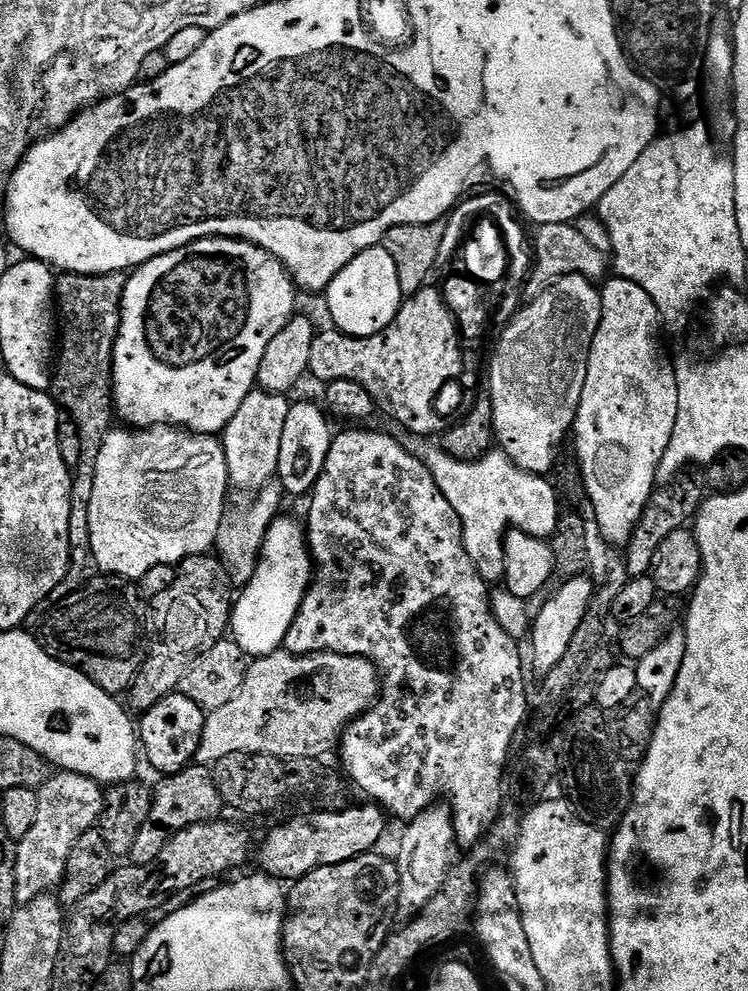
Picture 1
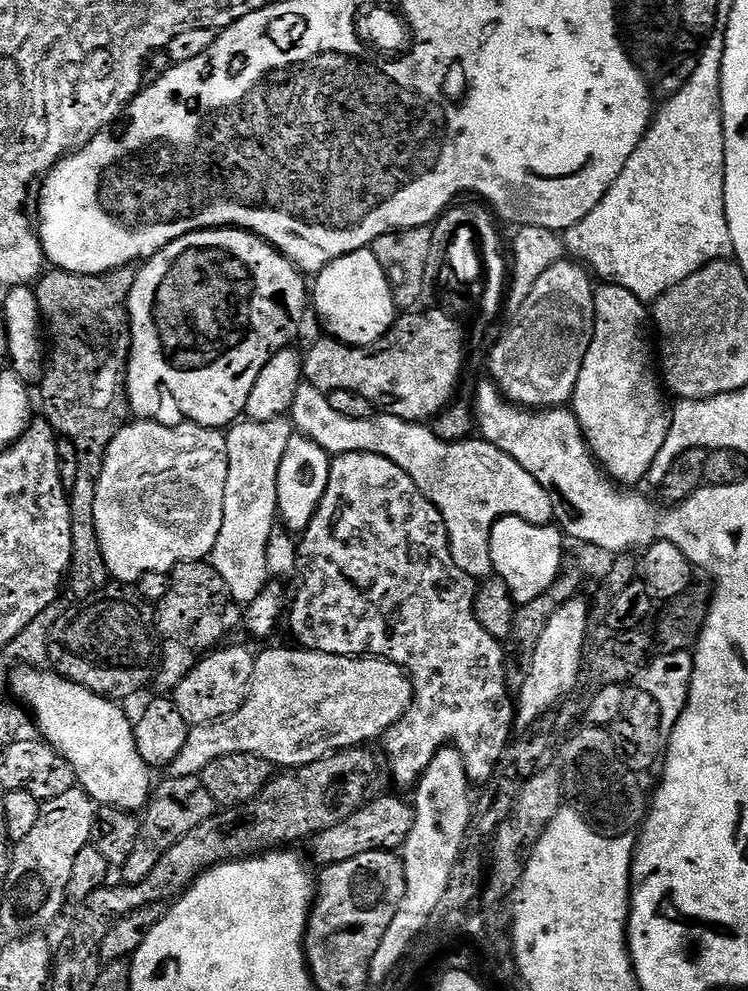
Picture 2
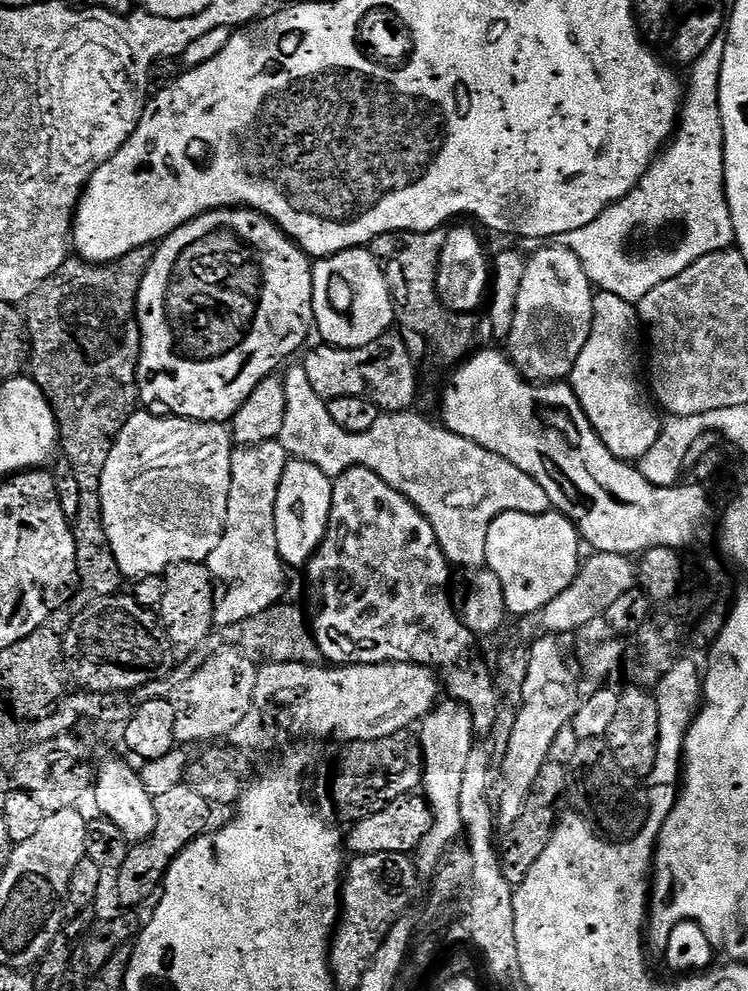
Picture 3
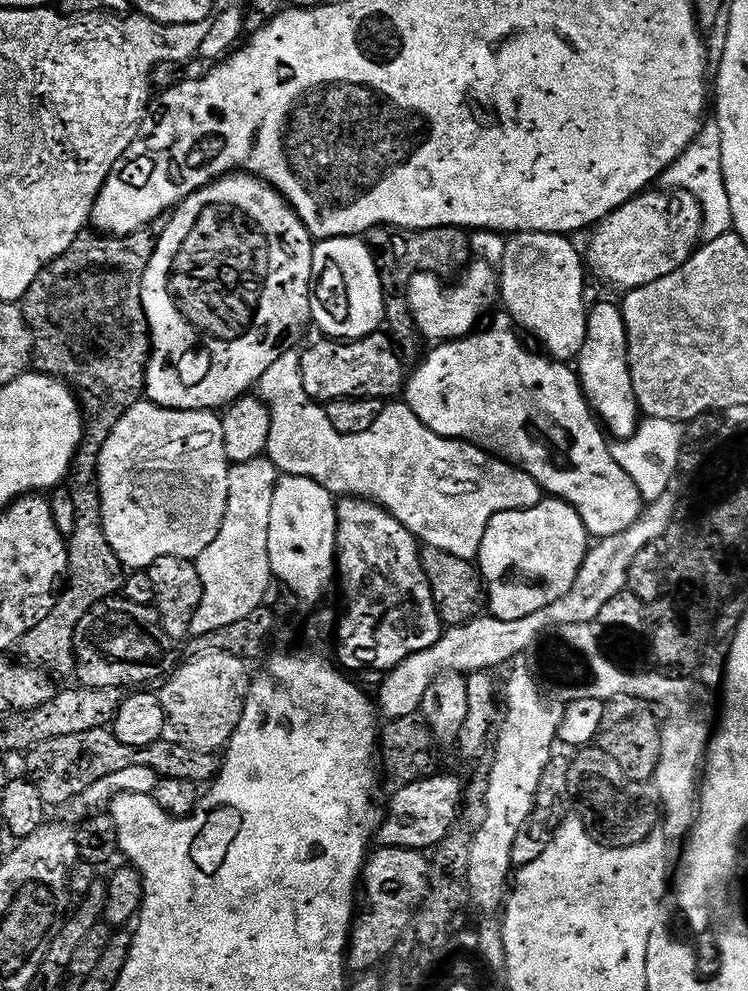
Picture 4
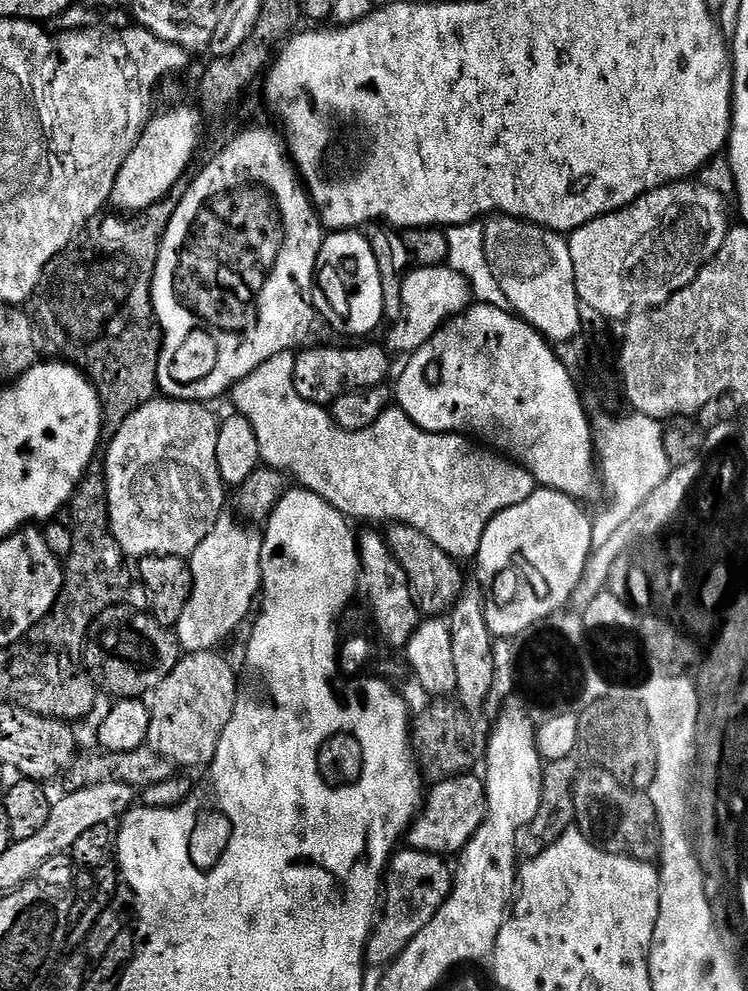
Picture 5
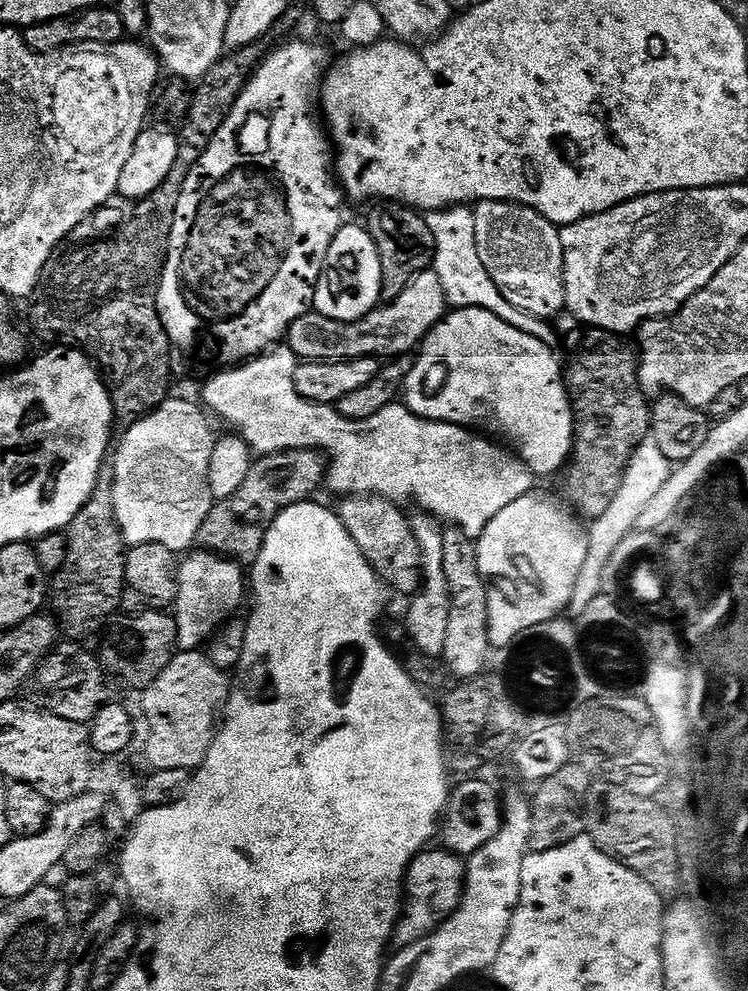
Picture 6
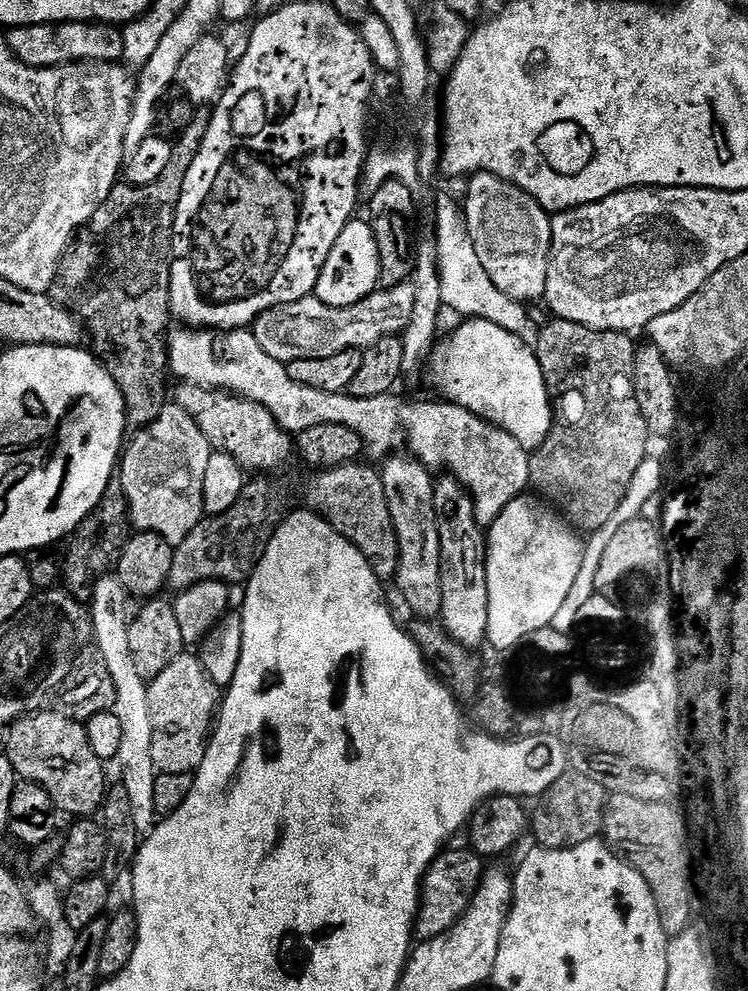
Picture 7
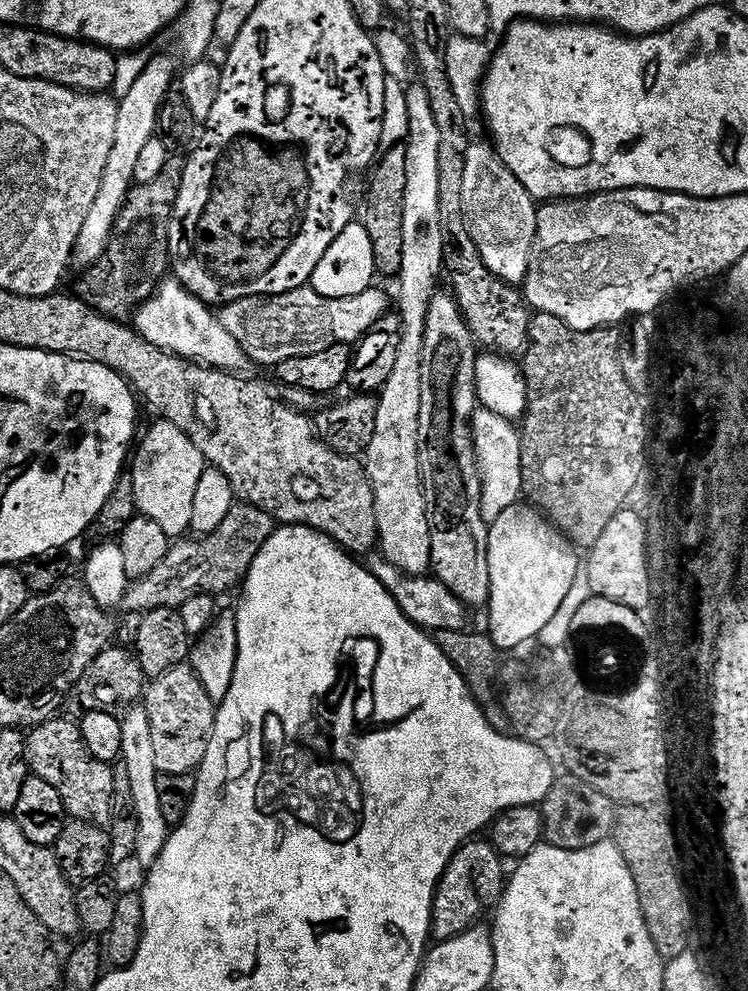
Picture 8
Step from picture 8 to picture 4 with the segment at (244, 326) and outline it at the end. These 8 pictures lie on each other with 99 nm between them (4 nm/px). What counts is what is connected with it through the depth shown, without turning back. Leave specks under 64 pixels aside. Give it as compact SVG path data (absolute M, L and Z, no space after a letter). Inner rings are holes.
M485 262L476 263L463 273L464 284L443 284L440 281L443 279L439 275L427 272L415 275L414 278L408 280L406 291L412 295L410 311L425 341L447 342L462 340L465 336L473 335L478 328L476 323L491 310L492 303L500 300L500 285L493 265ZM439 316L440 325L436 325L436 319Z

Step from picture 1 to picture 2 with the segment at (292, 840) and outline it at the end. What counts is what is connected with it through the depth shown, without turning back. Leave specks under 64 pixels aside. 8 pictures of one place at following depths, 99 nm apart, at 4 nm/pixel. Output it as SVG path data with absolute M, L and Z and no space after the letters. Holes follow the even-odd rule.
M385 794L374 802L362 806L350 818L322 830L316 836L311 837L312 856L320 863L320 866L347 862L350 858L358 858L358 854L370 854L371 852L390 852L403 849L406 838L410 834L410 826L414 826L416 817L413 805L396 796Z

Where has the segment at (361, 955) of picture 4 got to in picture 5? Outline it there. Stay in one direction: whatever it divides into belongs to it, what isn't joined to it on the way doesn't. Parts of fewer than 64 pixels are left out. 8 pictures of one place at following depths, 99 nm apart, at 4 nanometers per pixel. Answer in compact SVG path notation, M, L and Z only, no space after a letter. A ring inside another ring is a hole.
M404 846L393 855L382 885L382 915L377 919L372 935L368 938L366 960L369 965L391 965L410 946L410 942L434 918L434 914L448 900L452 893L454 872L443 855L434 852L420 852L411 846Z

